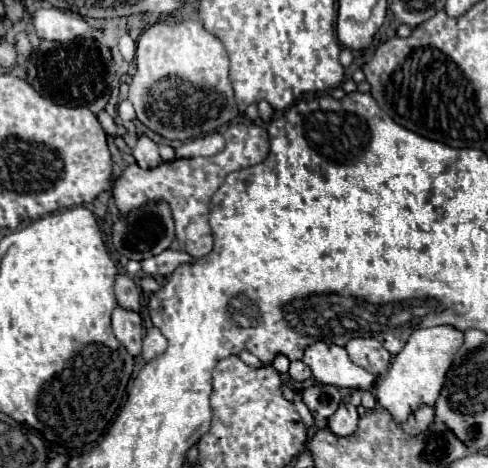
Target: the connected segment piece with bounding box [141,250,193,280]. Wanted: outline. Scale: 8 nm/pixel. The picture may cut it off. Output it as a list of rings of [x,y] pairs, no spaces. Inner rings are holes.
[[[165,250],[163,254],[159,256],[153,256],[153,258],[147,258],[141,262],[141,268],[145,274],[161,280],[161,278],[169,278],[173,274],[173,270],[179,266],[179,264],[185,264],[187,260],[193,260],[187,252],[179,252],[179,250]]]

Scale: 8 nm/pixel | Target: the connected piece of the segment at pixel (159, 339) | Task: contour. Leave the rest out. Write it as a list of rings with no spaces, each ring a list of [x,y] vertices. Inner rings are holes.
[[[149,328],[147,334],[145,334],[145,338],[143,338],[143,354],[141,354],[143,360],[145,360],[145,362],[153,360],[155,356],[163,354],[165,348],[167,348],[165,336],[163,336],[157,328]]]

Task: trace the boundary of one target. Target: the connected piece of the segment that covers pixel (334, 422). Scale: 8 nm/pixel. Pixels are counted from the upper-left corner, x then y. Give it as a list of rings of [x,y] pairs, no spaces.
[[[343,402],[339,410],[329,418],[329,430],[337,436],[351,436],[357,430],[359,414],[351,402]]]

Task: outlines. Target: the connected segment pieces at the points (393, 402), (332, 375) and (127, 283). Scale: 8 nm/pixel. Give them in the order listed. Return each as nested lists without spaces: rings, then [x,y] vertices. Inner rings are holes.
[[[433,326],[433,328],[417,328],[405,348],[395,356],[391,368],[385,376],[375,382],[377,402],[391,412],[397,424],[407,420],[407,416],[419,406],[435,406],[441,386],[445,382],[445,374],[453,362],[455,352],[463,344],[463,332],[453,326]]]
[[[315,342],[309,346],[301,358],[309,368],[317,382],[331,384],[337,388],[373,388],[375,376],[353,364],[345,352],[345,348],[325,342]]]
[[[119,274],[115,280],[115,294],[117,294],[117,304],[125,310],[139,310],[139,300],[141,300],[141,288],[133,282],[131,276]]]

